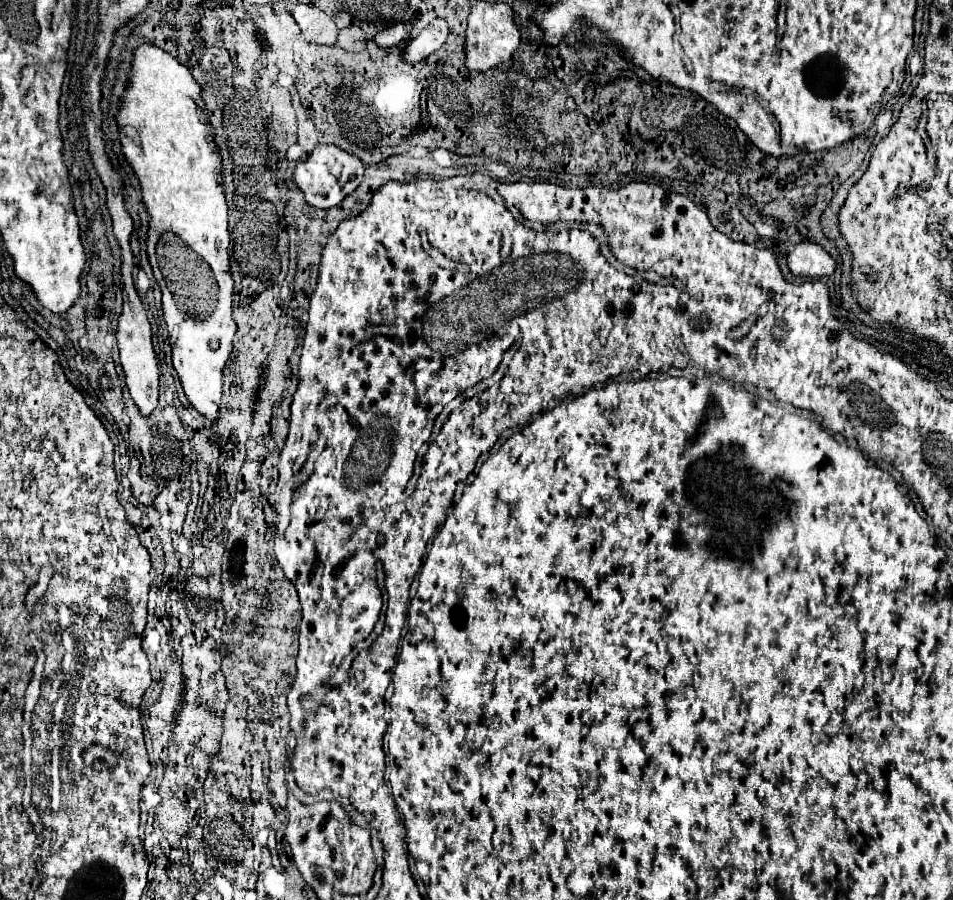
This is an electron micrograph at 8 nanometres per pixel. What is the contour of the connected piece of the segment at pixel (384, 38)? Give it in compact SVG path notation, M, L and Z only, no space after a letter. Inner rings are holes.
M398 23L398 25L394 25L394 27L390 27L390 29L386 29L386 31L382 31L382 33L378 33L376 35L376 43L378 43L378 47L390 47L390 45L400 45L402 41L406 41L408 39L408 35L410 35L410 25L408 23Z

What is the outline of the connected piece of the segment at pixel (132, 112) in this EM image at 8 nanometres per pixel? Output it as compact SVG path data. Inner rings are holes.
M144 43L134 51L130 85L124 93L116 121L120 129L122 151L142 185L142 197L150 213L146 245L150 265L154 269L154 279L162 289L164 319L168 325L174 369L190 405L210 421L218 421L222 375L232 353L232 339L236 333L236 323L232 319L234 279L230 273L228 205L222 183L222 159L214 143L214 127L208 119L202 89L194 81L188 67L178 63L164 49Z

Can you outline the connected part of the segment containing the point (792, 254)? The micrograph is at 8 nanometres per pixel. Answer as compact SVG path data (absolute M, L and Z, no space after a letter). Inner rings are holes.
M800 241L788 251L788 269L796 277L826 277L836 269L836 261L816 243Z

